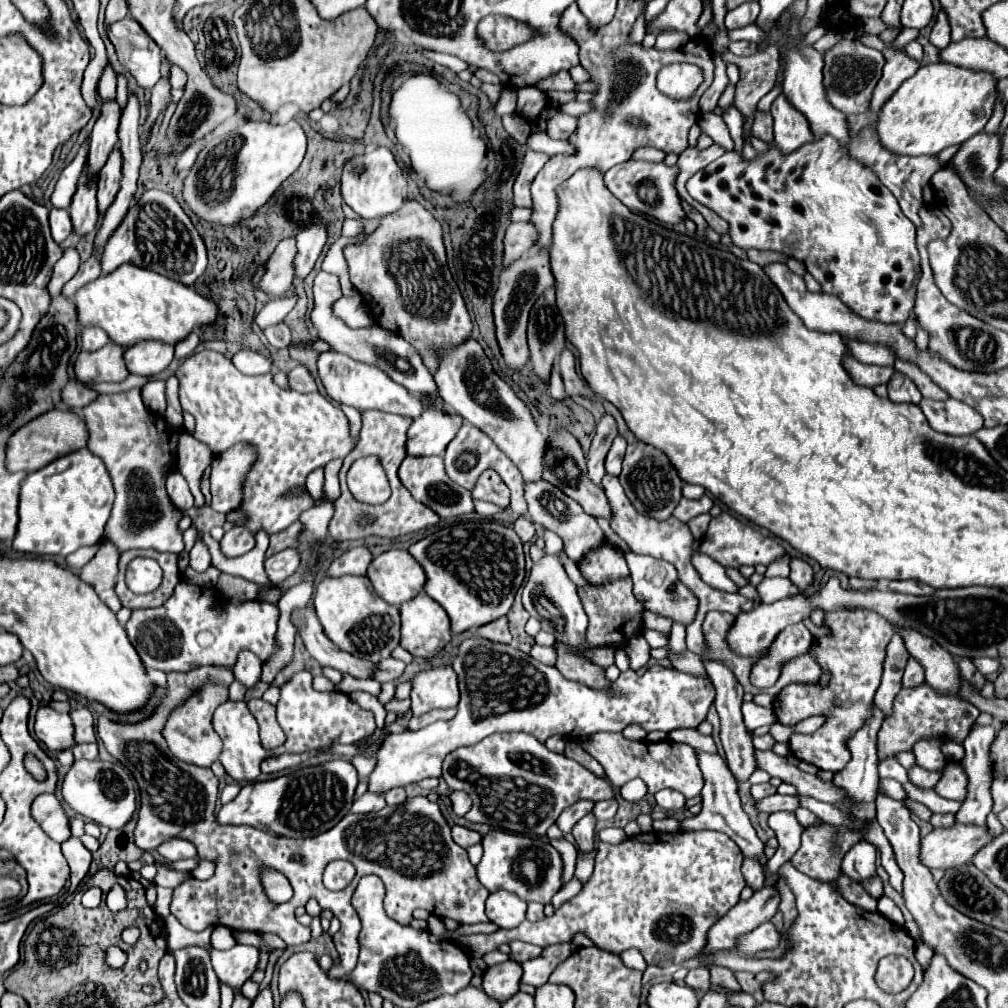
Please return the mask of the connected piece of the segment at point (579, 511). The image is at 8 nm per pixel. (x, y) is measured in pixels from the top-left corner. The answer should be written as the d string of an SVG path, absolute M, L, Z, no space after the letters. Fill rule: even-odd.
M546 480L526 482L526 502L528 502L532 522L540 524L546 530L556 532L564 540L564 550L566 550L568 558L574 560L576 564L582 564L582 560L586 560L586 556L590 552L594 552L596 548L600 548L606 542L606 536L604 536L602 528L598 526L596 518L586 514L584 508L576 500L570 500L554 484L548 484Z

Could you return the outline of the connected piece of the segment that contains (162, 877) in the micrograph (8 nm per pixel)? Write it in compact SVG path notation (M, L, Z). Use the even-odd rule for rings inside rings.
M156 860L156 868L158 868L158 874L156 874L154 882L156 882L158 886L164 886L164 888L170 888L170 890L174 890L180 882L184 882L184 880L190 878L190 874L180 874L180 872L166 870L164 864L158 862L158 860Z

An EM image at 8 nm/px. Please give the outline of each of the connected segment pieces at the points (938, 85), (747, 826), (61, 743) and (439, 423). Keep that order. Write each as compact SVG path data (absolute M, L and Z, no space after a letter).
M946 62L920 66L884 104L878 122L880 142L894 154L938 154L982 132L994 112L996 98L998 80L994 80L990 72L974 72Z
M696 750L696 756L698 756L698 764L700 764L700 770L702 770L704 782L706 782L702 788L704 802L702 802L702 812L698 816L686 818L682 822L682 830L718 830L718 832L724 832L726 836L730 836L740 846L744 856L758 858L762 864L766 864L764 842L756 836L756 830L752 828L748 814L740 806L740 796L736 790L738 786L736 786L734 776L730 774L728 766L724 764L724 760L718 754L708 754L704 750Z
M42 706L36 714L36 724L34 724L36 738L46 744L50 752L60 752L60 750L70 750L74 748L74 726L68 714L58 714L48 706Z
M424 408L422 416L412 422L408 430L408 454L410 456L440 456L448 442L462 426L462 416L456 412L438 412L438 408Z

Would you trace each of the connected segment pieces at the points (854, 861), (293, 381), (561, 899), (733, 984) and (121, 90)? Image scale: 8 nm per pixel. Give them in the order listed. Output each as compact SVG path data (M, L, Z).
M870 842L854 844L854 848L850 848L850 852L846 852L846 856L842 858L842 870L852 880L860 882L860 880L876 874L874 860L876 860L876 846L874 844L870 844Z
M298 364L290 374L290 388L300 392L300 394L308 394L308 392L318 392L318 384L314 380L314 376L310 374L310 370L304 364Z
M573 877L558 893L552 898L551 904L557 910L566 900L574 897L582 890L581 882Z
M712 966L710 968L710 982L712 982L712 986L724 986L724 988L728 988L732 992L740 992L740 984L738 984L734 972L728 970L728 968Z
M119 74L117 76L117 88L116 88L116 101L120 104L121 114L124 109L127 99L128 99L128 91L127 91L127 79Z

